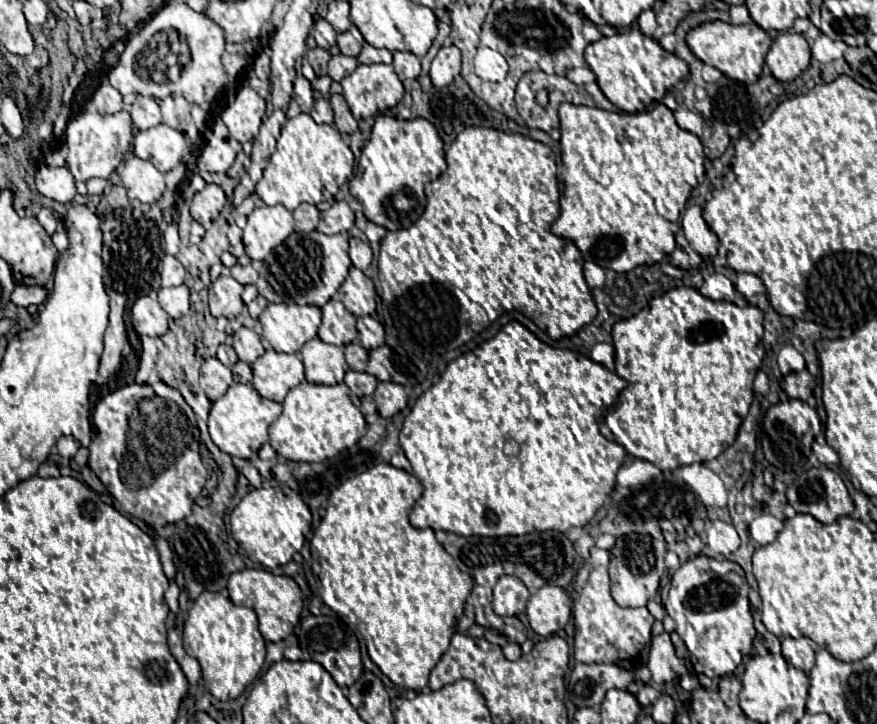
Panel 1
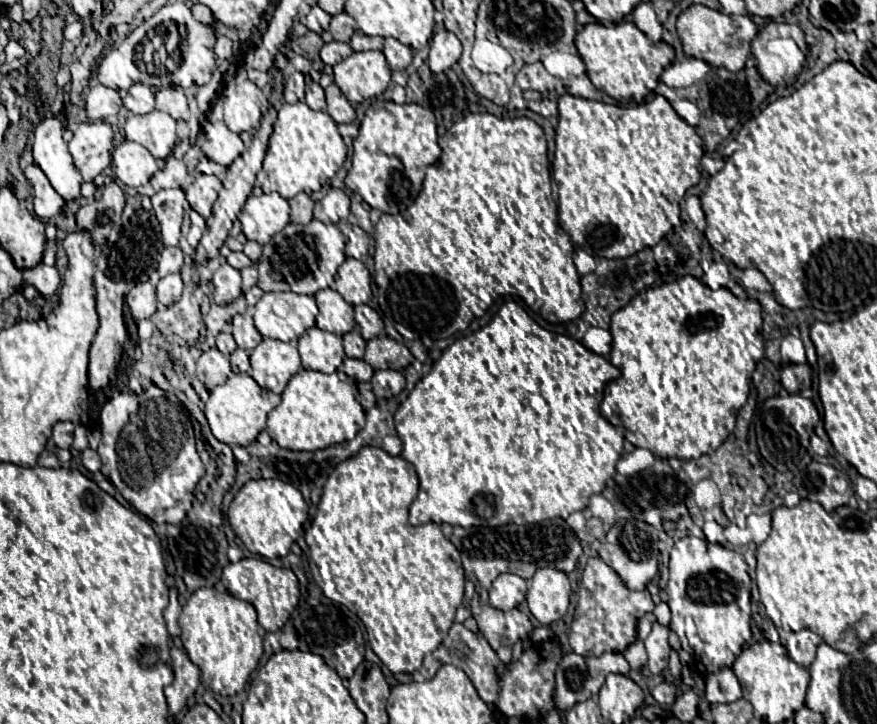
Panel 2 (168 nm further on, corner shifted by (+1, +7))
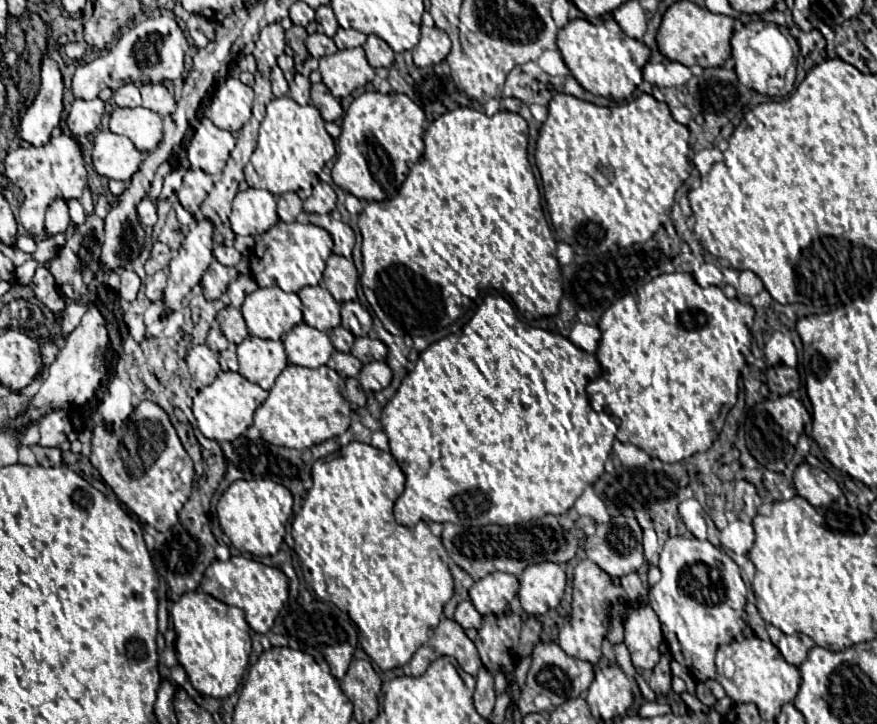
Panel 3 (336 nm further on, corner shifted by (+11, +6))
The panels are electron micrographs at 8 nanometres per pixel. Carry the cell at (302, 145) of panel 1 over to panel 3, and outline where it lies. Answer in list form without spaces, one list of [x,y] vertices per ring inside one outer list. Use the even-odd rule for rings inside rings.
[[[287,95],[285,97],[275,97],[267,105],[265,119],[261,121],[257,149],[253,151],[250,162],[244,170],[245,180],[250,187],[267,189],[273,195],[283,195],[287,191],[299,191],[299,189],[303,189],[309,195],[311,187],[313,187],[313,181],[317,179],[319,171],[333,157],[335,157],[335,143],[333,143],[331,135],[325,131],[325,121],[323,121],[321,113],[313,105],[303,105],[303,107],[297,105]]]

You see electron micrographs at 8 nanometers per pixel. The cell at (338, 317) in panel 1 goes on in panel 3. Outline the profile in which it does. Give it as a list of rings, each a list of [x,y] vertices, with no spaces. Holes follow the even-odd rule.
[[[305,287],[299,293],[299,299],[303,301],[303,319],[307,325],[319,329],[319,331],[331,331],[341,325],[339,315],[339,303],[333,299],[333,295],[323,287]]]

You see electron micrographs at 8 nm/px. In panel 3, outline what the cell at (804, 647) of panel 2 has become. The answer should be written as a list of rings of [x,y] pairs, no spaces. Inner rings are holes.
[[[784,635],[775,641],[777,647],[786,661],[791,665],[801,665],[807,651],[815,646],[813,640],[807,635]]]

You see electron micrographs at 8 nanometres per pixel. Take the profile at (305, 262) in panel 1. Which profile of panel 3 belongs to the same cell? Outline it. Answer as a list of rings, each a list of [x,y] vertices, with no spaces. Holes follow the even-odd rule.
[[[283,223],[273,225],[265,235],[255,241],[255,251],[251,257],[251,273],[259,287],[281,287],[289,293],[299,293],[303,287],[319,285],[325,263],[333,253],[331,235],[313,223]]]

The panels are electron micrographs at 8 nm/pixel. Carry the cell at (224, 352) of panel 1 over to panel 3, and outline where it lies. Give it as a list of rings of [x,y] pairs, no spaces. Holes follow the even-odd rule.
[[[220,329],[211,330],[208,333],[206,343],[208,347],[215,352],[225,350],[229,346],[229,342]]]

